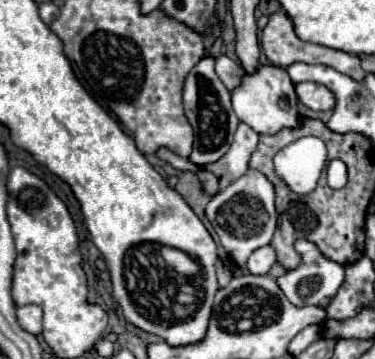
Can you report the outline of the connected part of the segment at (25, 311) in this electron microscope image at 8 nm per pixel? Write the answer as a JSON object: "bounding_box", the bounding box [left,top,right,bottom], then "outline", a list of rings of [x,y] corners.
{"bounding_box":[18,305,42,335],"outline":[[[24,305],[18,307],[18,323],[24,331],[32,333],[32,335],[40,335],[42,333],[42,309],[38,305]]]}

